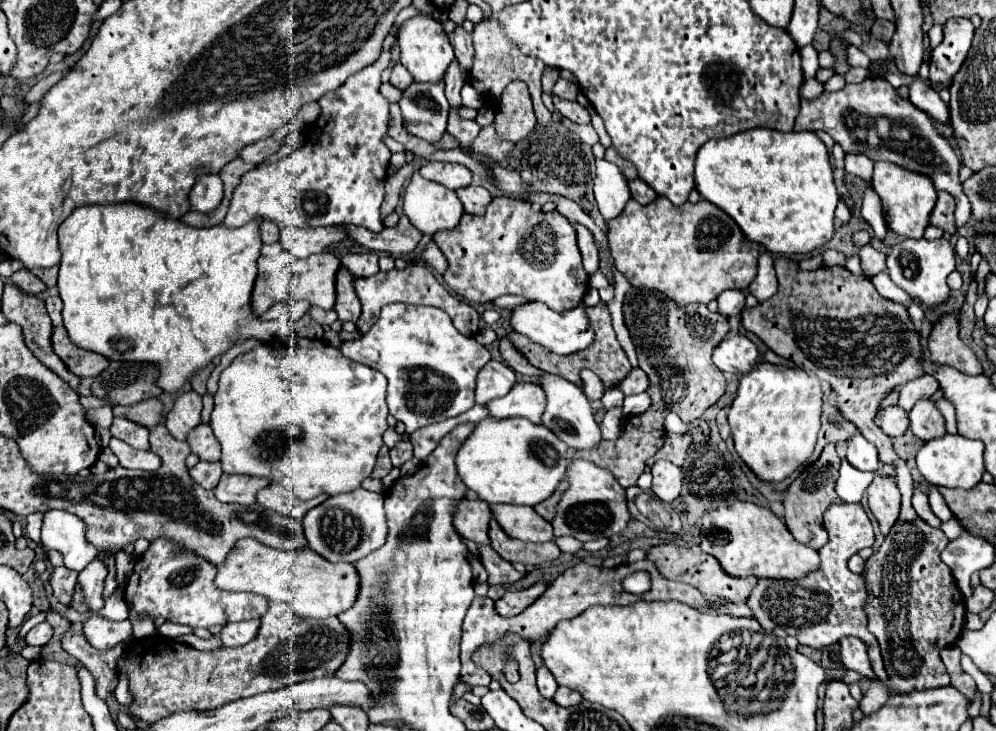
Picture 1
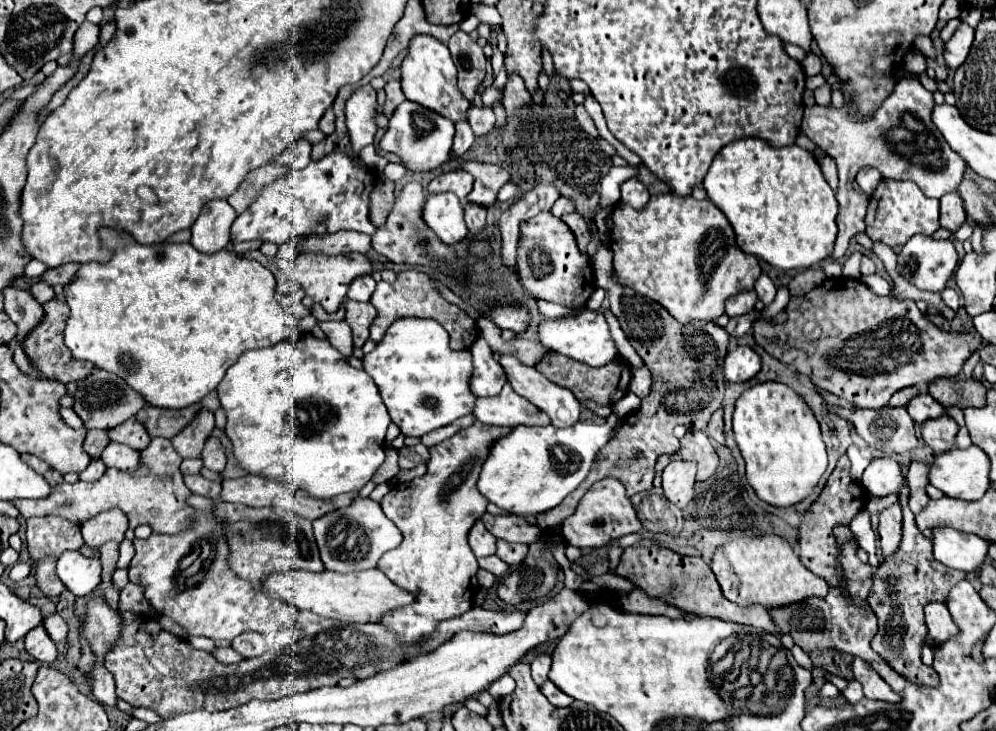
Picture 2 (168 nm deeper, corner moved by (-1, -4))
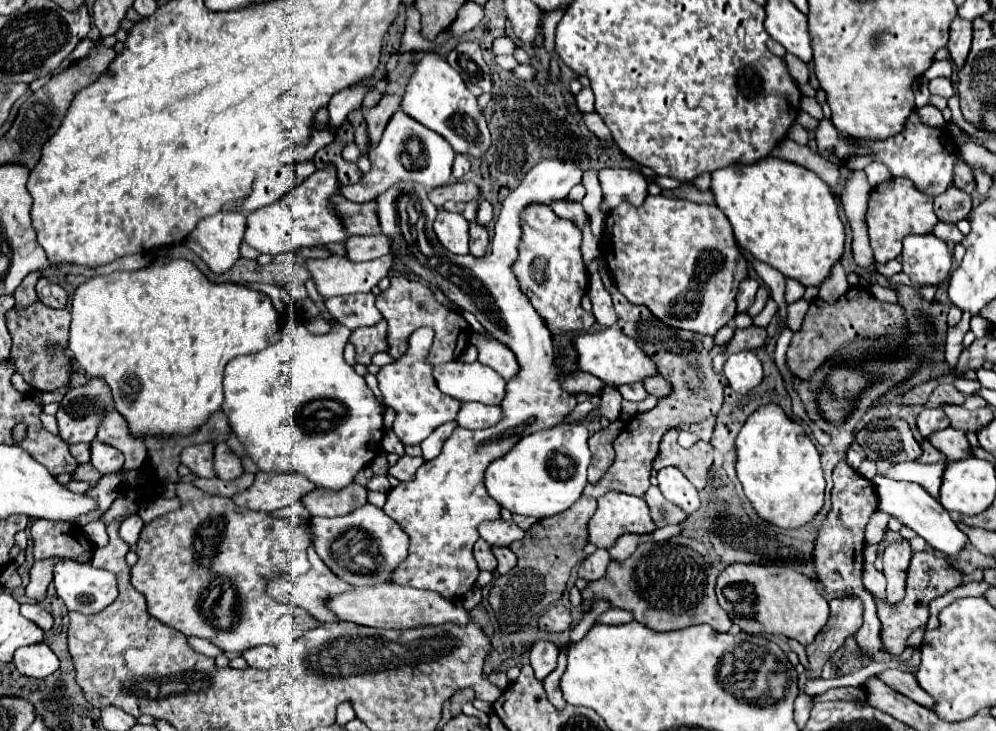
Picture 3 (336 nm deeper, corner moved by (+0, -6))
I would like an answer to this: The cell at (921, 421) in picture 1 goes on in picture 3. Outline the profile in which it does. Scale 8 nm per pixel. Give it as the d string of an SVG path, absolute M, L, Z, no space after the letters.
M948 427L940 433L932 433L930 441L932 441L932 445L936 445L936 449L940 449L948 457L948 461L960 461L960 459L966 459L972 455L972 447L966 439L966 433L956 431L952 427Z

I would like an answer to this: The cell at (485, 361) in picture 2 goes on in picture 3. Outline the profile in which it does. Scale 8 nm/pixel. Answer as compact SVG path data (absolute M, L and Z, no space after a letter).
M480 361L442 363L434 367L432 375L444 395L462 403L478 401L484 405L500 405L506 395L506 381Z

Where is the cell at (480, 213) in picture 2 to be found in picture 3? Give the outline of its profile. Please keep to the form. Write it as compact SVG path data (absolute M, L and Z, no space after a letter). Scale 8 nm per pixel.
M470 223L470 255L484 257L488 249L488 231L478 223Z

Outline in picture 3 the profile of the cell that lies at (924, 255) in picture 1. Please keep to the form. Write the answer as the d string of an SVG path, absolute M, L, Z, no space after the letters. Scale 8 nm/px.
M908 235L904 237L902 249L902 271L916 285L940 285L952 267L952 253L948 245L928 235Z

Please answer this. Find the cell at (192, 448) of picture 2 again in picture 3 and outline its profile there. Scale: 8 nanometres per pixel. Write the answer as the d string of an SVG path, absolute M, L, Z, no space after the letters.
M192 445L188 449L184 449L184 453L180 455L182 465L186 465L196 477L206 477L212 479L216 477L214 471L214 445Z

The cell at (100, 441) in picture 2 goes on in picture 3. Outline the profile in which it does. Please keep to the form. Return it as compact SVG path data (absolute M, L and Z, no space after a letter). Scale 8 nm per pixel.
M76 443L70 445L70 453L78 463L88 463L90 461L90 453L88 453L88 443Z

